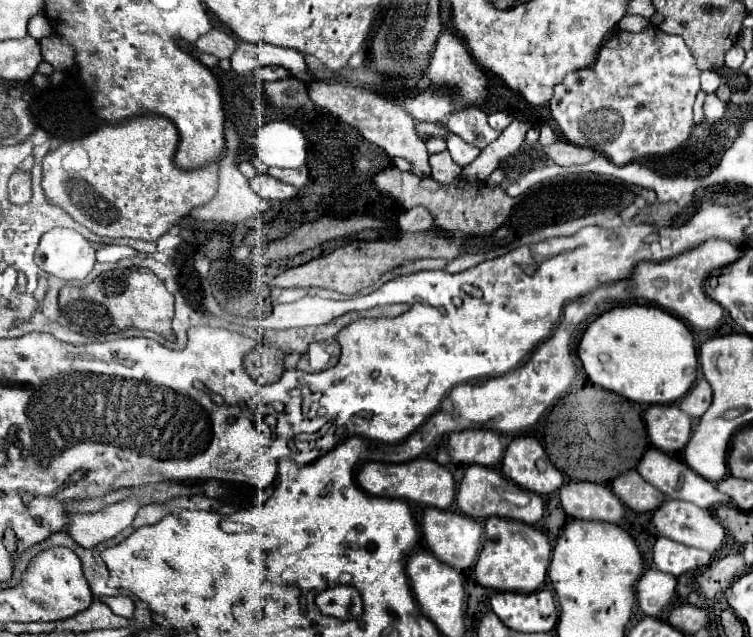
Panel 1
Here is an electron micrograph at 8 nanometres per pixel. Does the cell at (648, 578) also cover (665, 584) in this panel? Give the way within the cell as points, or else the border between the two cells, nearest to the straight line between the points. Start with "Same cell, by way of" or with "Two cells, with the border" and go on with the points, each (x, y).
Same cell, by way of (657, 580)

